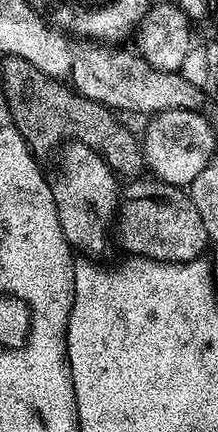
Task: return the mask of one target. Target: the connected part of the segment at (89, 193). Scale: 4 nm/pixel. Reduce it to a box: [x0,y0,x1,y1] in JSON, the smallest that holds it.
[49,141,119,257]

